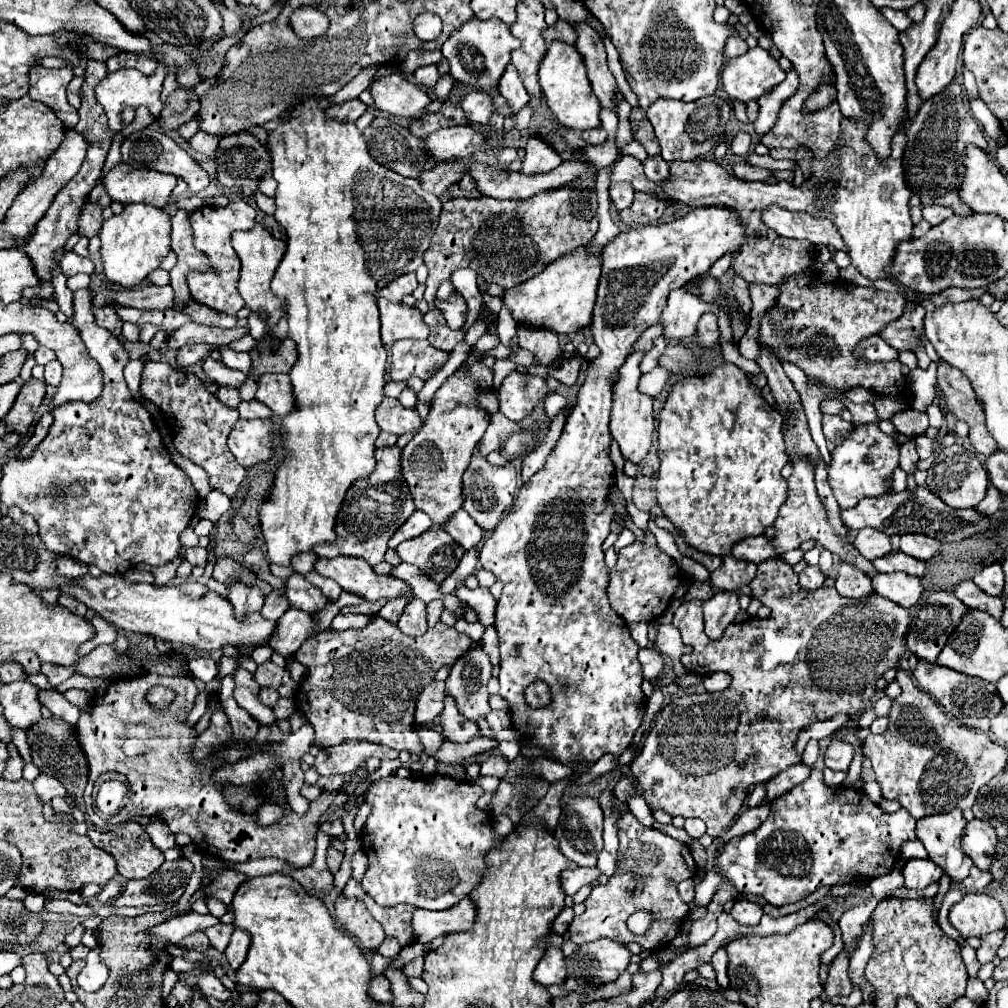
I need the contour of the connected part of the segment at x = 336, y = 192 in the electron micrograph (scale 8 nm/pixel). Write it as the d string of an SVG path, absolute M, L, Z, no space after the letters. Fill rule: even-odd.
M312 97L312 99L302 101L300 105L296 105L288 111L286 121L278 129L268 133L268 141L266 141L266 147L272 155L272 165L274 165L272 175L278 181L276 199L274 199L278 209L276 209L274 217L286 229L286 235L288 235L288 249L284 253L282 263L278 265L278 269L274 273L272 291L278 293L278 297L286 299L286 311L290 313L290 339L296 341L298 353L300 353L300 359L298 359L298 363L294 365L294 369L290 373L292 387L294 387L294 397L296 397L296 411L292 411L290 415L286 415L282 419L282 425L286 429L284 445L288 449L288 457L282 461L282 465L276 471L274 489L270 493L270 499L260 507L260 523L262 523L262 535L266 539L266 547L268 547L268 557L276 565L290 565L290 559L296 553L312 551L312 547L316 543L330 543L332 539L336 539L334 523L336 523L336 513L338 513L338 509L344 501L344 493L348 491L352 481L356 481L358 477L366 477L374 469L374 449L376 449L374 441L380 433L380 429L374 421L374 411L384 399L386 357L388 357L384 345L380 343L380 319L378 319L378 305L376 305L374 291L382 289L392 279L396 279L404 273L416 271L422 265L422 255L430 245L430 239L432 239L432 235L436 231L436 225L438 225L438 215L442 211L440 199L432 197L432 193L424 193L424 189L420 189L418 179L402 177L398 173L392 173L384 165L376 163L368 153L368 145L366 145L366 139L364 139L362 131L356 129L354 123L346 123L346 121L326 117L328 107L330 107L328 97Z

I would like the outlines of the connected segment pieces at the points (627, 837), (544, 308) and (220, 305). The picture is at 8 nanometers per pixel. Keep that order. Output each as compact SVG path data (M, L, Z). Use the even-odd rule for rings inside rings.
M616 799L618 809L626 811L618 819L618 837L620 837L620 851L616 861L616 873L608 879L608 883L598 885L592 889L590 897L584 901L586 911L578 917L574 917L570 925L570 939L580 947L584 943L596 941L596 939L612 939L616 943L640 943L644 949L662 949L664 945L670 945L670 941L678 935L680 923L688 915L688 905L680 899L676 885L684 879L694 877L696 863L690 855L688 845L652 829L644 827L630 811L628 807ZM642 881L644 891L634 893L634 885ZM634 911L650 911L652 913L652 925L646 929L644 935L636 935L628 931L626 921Z
M578 247L554 259L536 277L524 281L520 285L520 291L508 291L504 295L504 303L506 307L510 307L512 317L528 327L550 329L554 333L576 333L592 321L600 267L602 267L602 255L598 249Z
M236 199L236 201L230 201L226 207L202 207L202 209L194 211L190 217L190 223L192 223L192 229L196 231L198 249L204 251L204 255L214 265L214 271L210 271L210 273L198 273L198 271L188 273L186 283L190 287L190 293L196 301L200 301L204 305L212 305L212 309L224 311L228 315L236 315L244 307L244 299L240 297L240 293L236 289L240 261L232 249L230 235L236 229L252 229L252 225L256 223L256 209L252 205L248 205L244 199Z

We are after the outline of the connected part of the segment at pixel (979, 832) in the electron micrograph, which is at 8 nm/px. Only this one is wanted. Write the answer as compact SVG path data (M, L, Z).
M972 819L962 833L962 851L974 861L980 871L990 871L996 851L996 831L982 819Z

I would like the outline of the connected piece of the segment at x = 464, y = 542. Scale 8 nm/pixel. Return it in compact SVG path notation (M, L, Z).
M464 509L456 511L456 513L442 525L442 529L444 529L446 533L450 533L466 551L472 549L472 547L476 547L476 545L480 543L480 539L482 539L482 529L476 525L476 521L474 521Z

